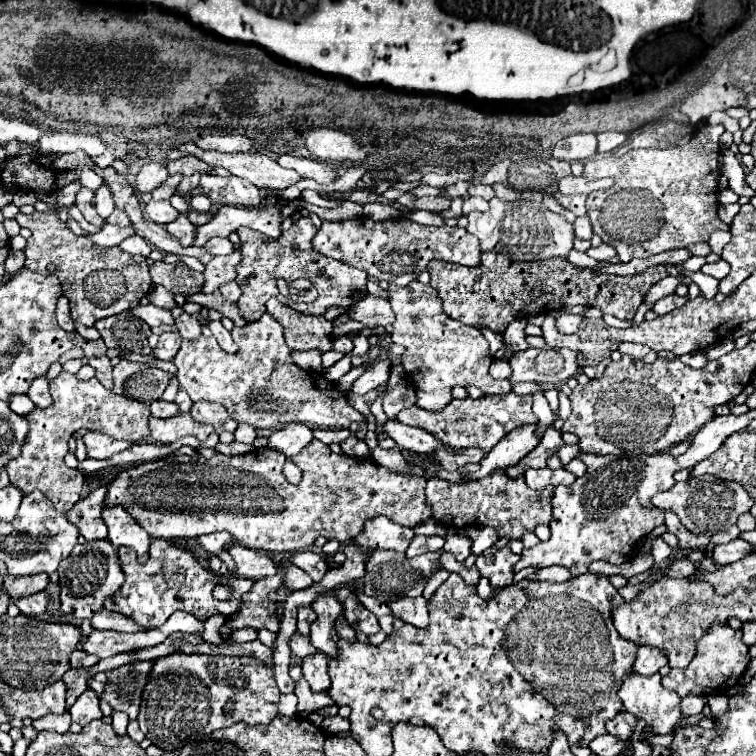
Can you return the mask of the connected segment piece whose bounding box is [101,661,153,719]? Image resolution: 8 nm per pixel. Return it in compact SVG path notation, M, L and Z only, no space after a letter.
M141 661L109 671L109 683L105 685L105 693L101 695L101 699L105 699L113 709L127 713L129 719L137 719L141 691L147 683L151 663L153 661Z

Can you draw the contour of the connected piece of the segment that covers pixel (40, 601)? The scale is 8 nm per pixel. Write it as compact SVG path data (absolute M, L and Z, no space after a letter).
M41 591L41 593L35 593L35 595L31 595L31 597L19 597L19 599L13 599L13 603L19 607L19 611L21 611L23 615L37 617L37 615L45 613L49 599L47 599L47 593Z

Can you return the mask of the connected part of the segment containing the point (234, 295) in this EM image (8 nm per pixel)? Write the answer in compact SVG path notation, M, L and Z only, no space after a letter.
M231 281L231 283L223 283L223 285L219 287L219 291L221 291L223 297L229 299L229 301L237 301L239 295L241 295L241 289L239 289L239 285L237 285L235 281Z

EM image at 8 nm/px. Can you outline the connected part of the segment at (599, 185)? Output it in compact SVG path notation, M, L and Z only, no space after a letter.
M563 177L559 181L559 193L593 193L599 189L609 189L613 185L613 179L599 179L599 181L587 181L585 177Z

